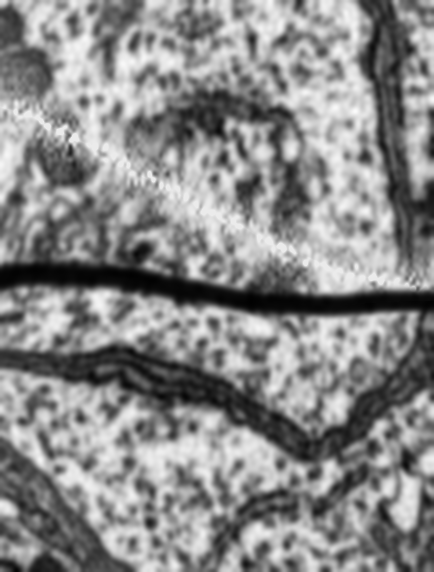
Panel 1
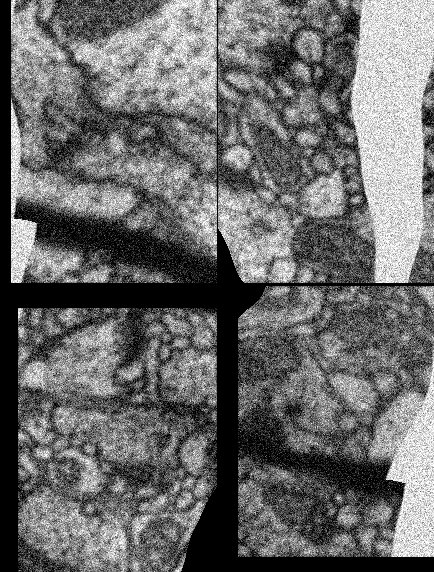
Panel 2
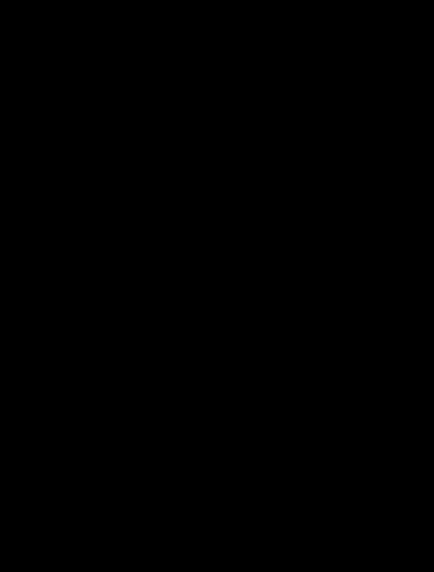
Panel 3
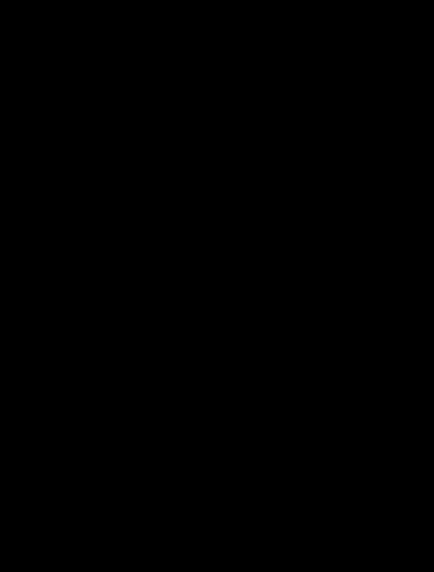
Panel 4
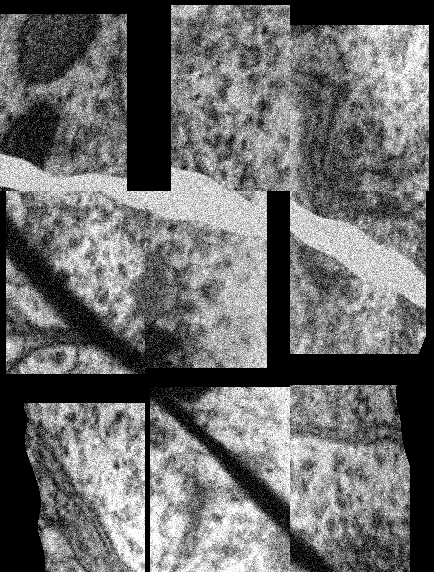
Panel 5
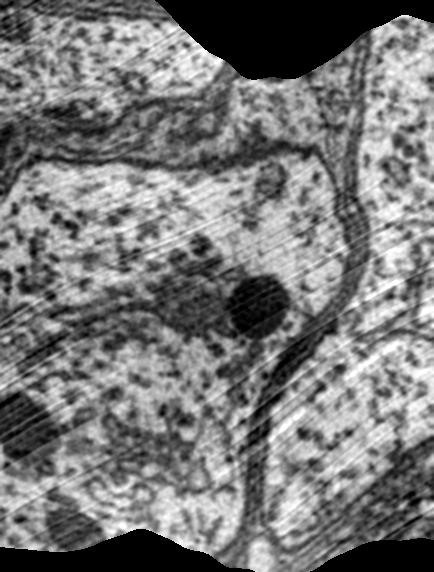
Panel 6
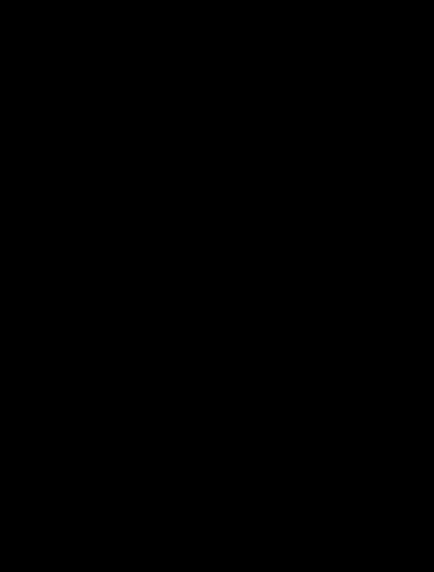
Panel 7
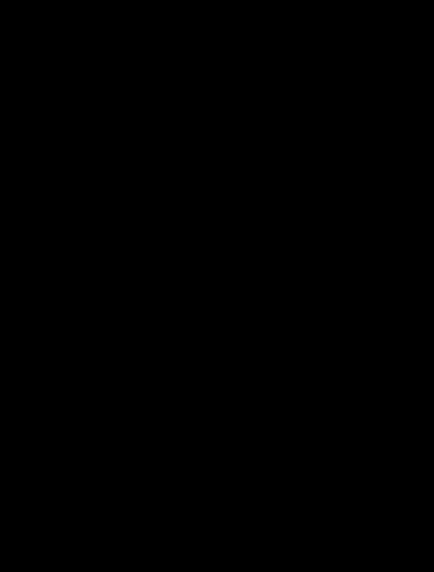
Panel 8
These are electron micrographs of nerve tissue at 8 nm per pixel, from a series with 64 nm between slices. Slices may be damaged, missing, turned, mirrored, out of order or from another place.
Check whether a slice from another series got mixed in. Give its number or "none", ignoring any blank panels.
2

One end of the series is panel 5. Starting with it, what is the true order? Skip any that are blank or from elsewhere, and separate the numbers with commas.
5, 6, 1

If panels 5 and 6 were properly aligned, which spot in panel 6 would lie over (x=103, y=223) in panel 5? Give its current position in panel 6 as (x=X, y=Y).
(x=109, y=368)

